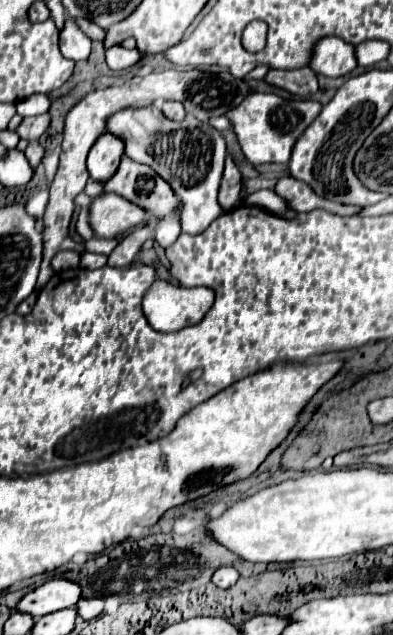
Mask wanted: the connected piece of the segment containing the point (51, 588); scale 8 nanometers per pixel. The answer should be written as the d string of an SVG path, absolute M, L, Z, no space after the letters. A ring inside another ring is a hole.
M49 580L37 590L29 592L17 606L19 612L29 612L35 618L41 618L49 612L57 612L61 608L73 606L81 598L81 586L71 580Z

